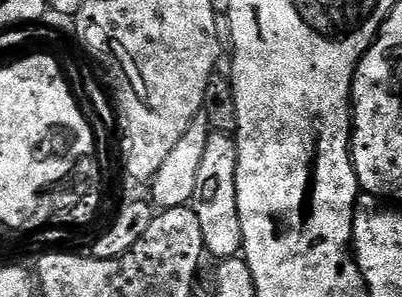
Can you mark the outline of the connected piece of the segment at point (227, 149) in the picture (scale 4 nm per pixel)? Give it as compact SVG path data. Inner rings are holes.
M212 132L209 143L205 143L205 156L201 159L201 168L197 170L197 187L193 187L189 208L195 212L201 222L201 239L203 248L208 254L215 256L216 262L230 257L240 256L243 252L243 232L241 231L241 215L237 215L237 151L239 143L229 133Z

